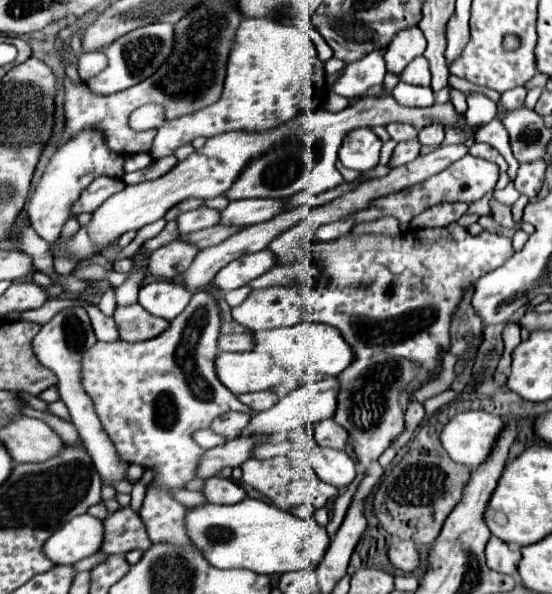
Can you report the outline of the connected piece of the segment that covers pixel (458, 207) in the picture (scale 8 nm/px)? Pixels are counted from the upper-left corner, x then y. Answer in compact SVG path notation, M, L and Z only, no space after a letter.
M441 203L426 209L413 218L410 222L412 229L435 228L447 226L451 222L458 221L468 210L465 203Z

